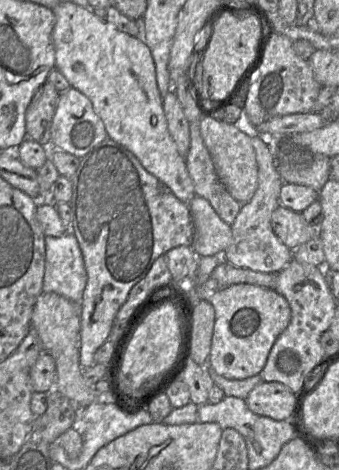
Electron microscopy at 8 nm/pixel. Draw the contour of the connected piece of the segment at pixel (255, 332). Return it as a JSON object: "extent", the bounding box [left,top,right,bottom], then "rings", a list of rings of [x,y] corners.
{"extent":[197,283,291,380],"rings":[[[205,283],[197,288],[197,297],[210,302],[215,309],[211,352],[207,362],[210,371],[231,380],[243,380],[260,374],[275,340],[290,322],[291,308],[286,298],[274,288],[256,284],[234,284],[218,291],[211,291],[205,289]]]}

